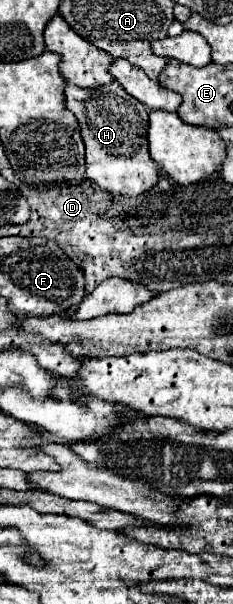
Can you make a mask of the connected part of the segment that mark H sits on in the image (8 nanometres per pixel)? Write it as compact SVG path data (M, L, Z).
M112 81L102 87L84 89L78 85L66 85L64 89L66 109L72 111L80 123L80 135L86 147L86 173L100 189L120 195L140 195L152 189L158 181L158 169L148 153L148 109L134 97L130 97L118 81Z

